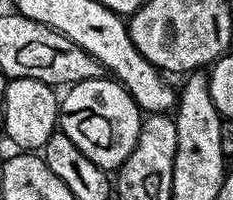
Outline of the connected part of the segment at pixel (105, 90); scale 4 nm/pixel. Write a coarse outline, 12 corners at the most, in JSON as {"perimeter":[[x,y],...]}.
{"perimeter":[[113,77],[65,88],[58,127],[117,172],[144,118]]}

